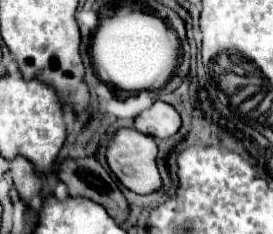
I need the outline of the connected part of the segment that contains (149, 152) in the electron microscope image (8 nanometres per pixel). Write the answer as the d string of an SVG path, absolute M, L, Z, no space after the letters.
M128 128L116 130L106 146L106 162L108 162L110 170L128 190L132 190L136 194L150 194L150 192L158 190L162 184L158 168L156 168L156 154L158 154L158 146L156 146L154 138L140 134L138 130L128 130Z

